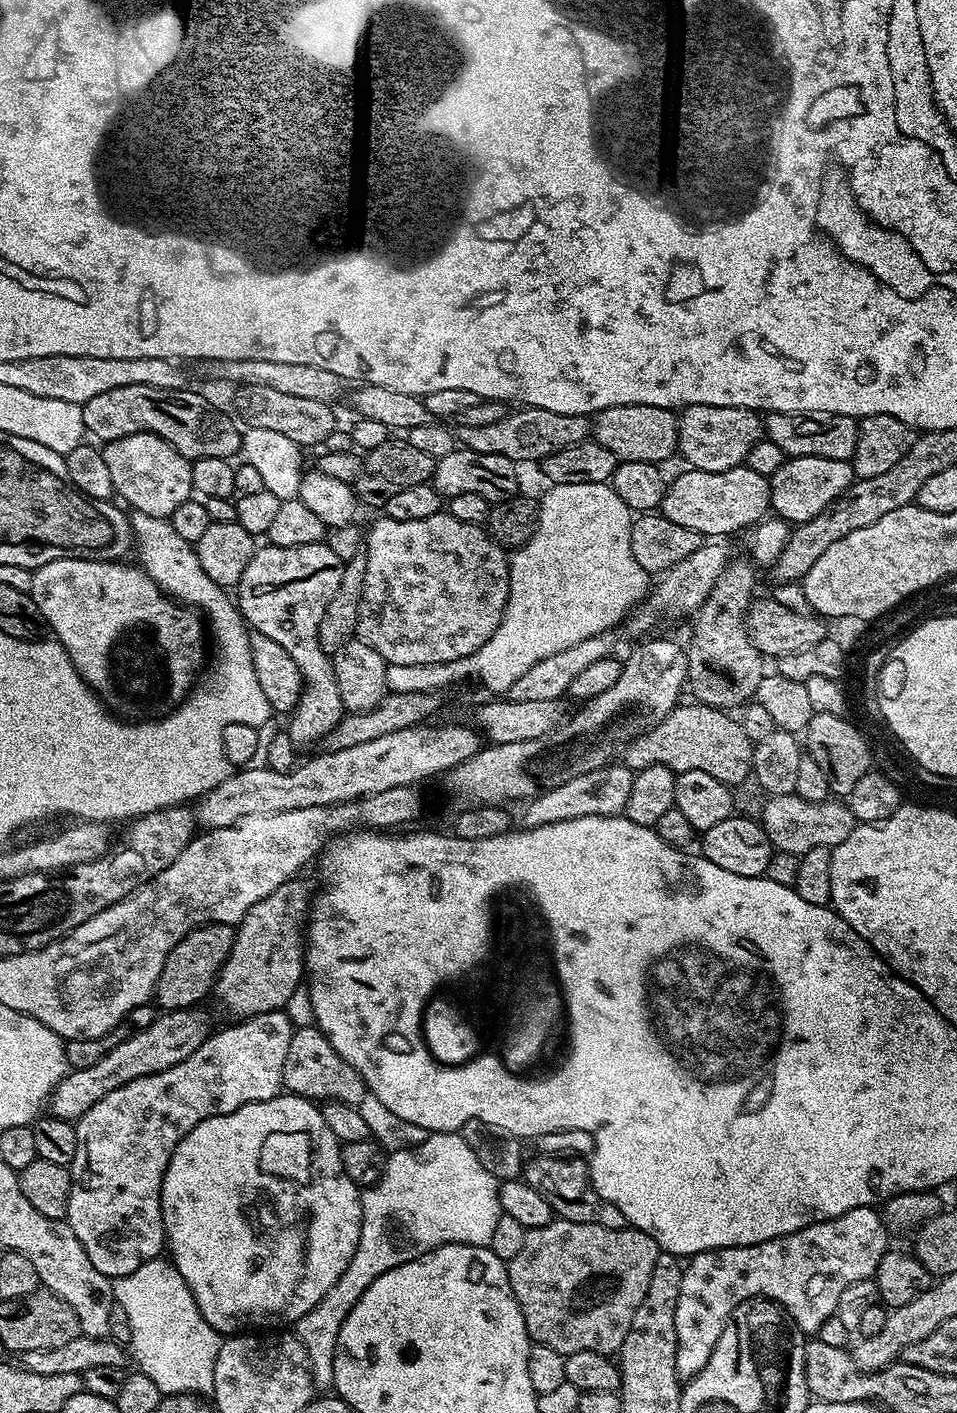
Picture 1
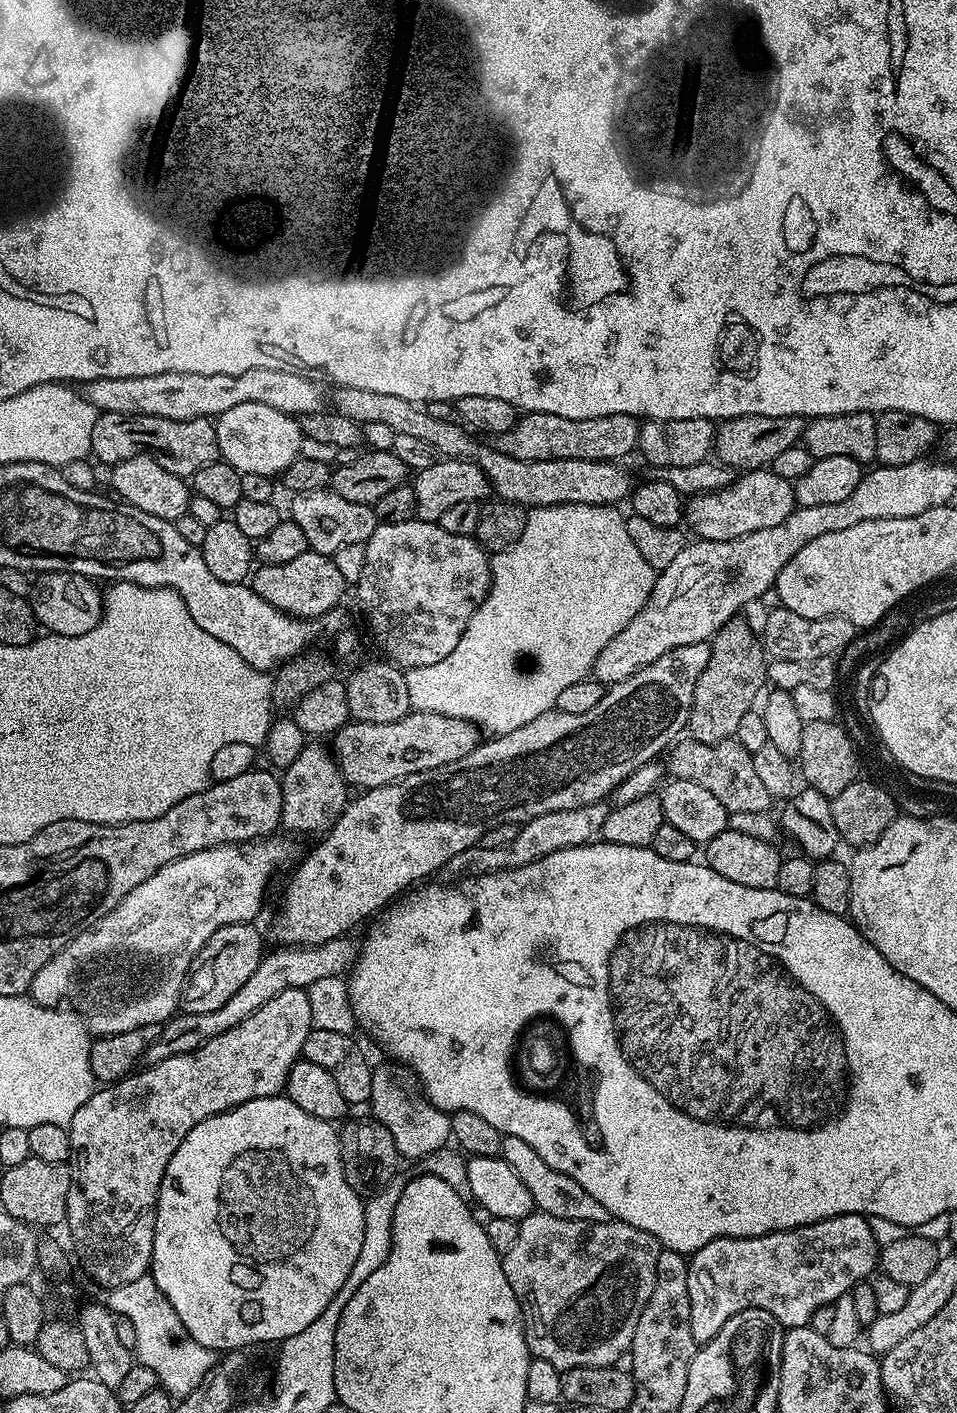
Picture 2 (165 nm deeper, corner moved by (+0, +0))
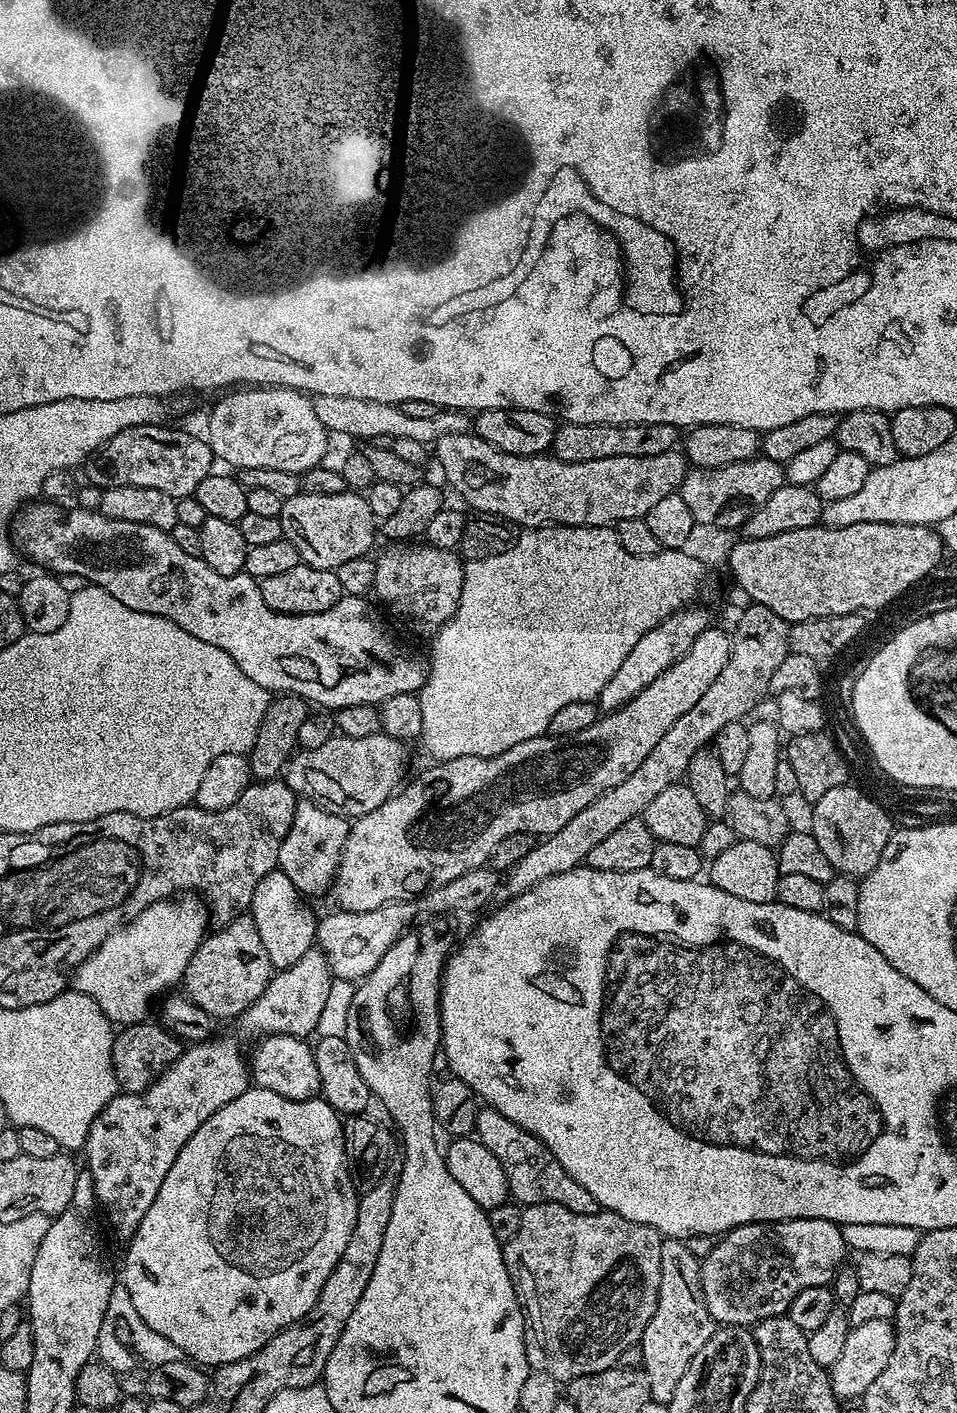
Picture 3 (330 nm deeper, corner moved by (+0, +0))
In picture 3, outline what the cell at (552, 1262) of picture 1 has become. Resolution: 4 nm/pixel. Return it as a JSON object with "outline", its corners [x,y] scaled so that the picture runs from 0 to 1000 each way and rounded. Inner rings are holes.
{"outline":[[[554,852],[545,857],[545,865],[541,867],[541,873],[526,881],[527,895],[539,911],[539,917],[543,919],[543,925],[548,930],[548,955],[553,969],[557,971],[575,972],[575,975],[592,978],[608,972],[621,972],[625,970],[645,967],[648,959],[655,954],[664,955],[669,950],[669,946],[675,941],[675,936],[683,930],[683,924],[688,921],[688,907],[692,902],[692,875],[679,868],[658,865],[646,859],[628,856],[621,859],[600,859],[600,856],[591,856],[591,854],[582,852]]]}

